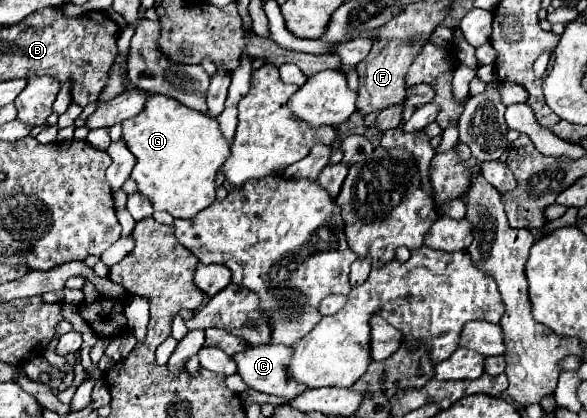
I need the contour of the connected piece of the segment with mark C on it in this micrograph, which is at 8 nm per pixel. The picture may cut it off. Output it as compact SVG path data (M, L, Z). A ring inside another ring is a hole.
M246 346L246 350L234 354L238 374L248 384L248 388L282 396L294 398L294 394L304 392L306 386L300 386L288 378L286 366L290 362L292 348L286 346Z

